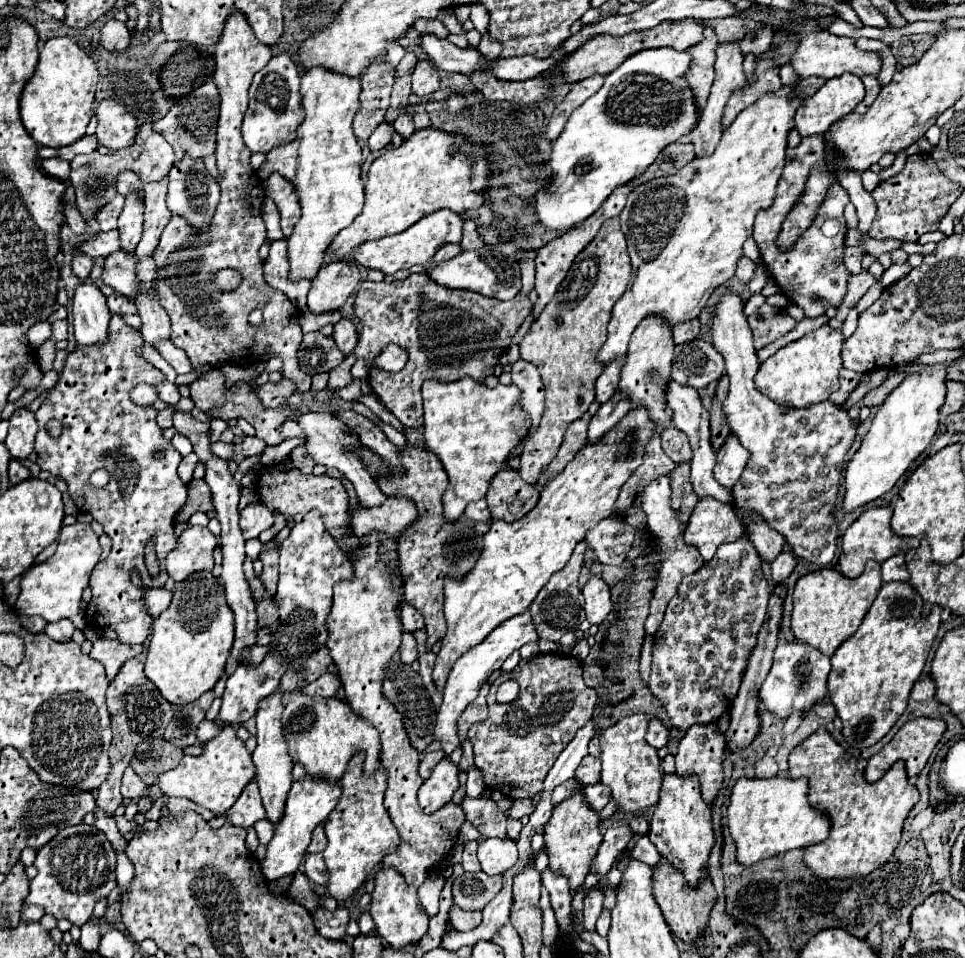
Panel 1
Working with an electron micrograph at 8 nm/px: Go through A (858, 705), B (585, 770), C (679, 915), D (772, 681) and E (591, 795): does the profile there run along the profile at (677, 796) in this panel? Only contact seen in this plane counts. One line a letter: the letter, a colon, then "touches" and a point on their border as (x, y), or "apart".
A: apart
B: apart
C: touches (682, 873)
D: apart
E: apart

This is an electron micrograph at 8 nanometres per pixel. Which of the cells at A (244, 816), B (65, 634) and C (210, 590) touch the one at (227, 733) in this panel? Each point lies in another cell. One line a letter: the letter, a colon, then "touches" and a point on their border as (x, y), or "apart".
A: touches (239, 794)
B: apart
C: apart

